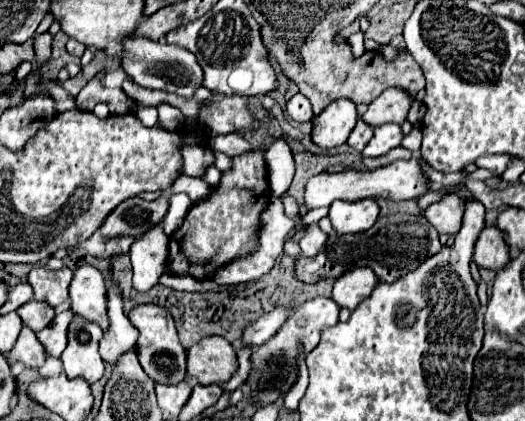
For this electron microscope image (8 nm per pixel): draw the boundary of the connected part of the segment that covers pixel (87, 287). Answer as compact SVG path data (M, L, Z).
M84 264L74 272L70 284L70 298L72 298L72 310L78 316L96 322L102 330L108 330L106 284L98 268Z

